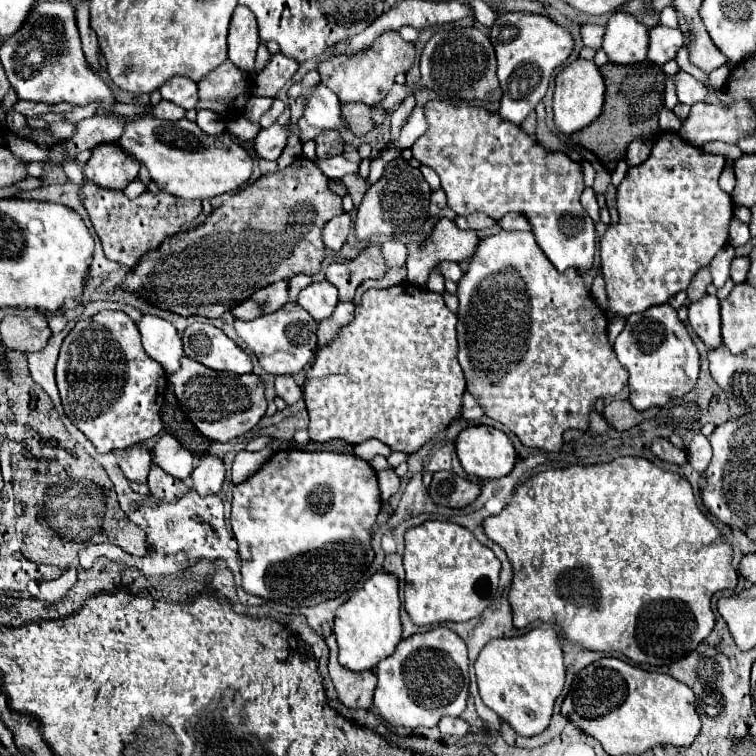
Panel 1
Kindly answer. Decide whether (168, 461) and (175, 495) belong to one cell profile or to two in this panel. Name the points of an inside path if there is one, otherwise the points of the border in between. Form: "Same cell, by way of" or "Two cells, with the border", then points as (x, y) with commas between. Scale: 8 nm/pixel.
Two cells, with the border (152, 464), (158, 465), (163, 471), (169, 473), (170, 476), (176, 477), (178, 480), (187, 481)

